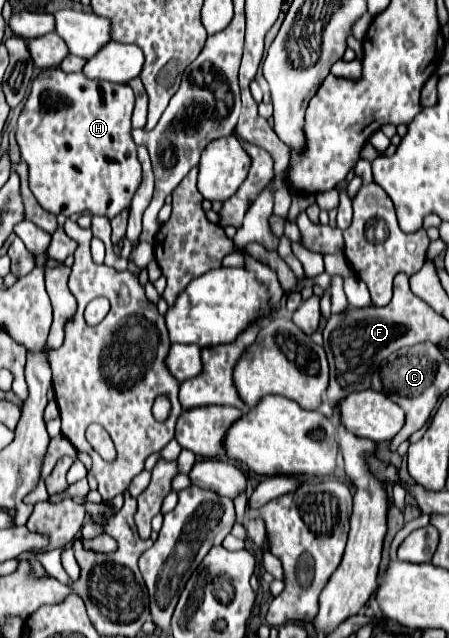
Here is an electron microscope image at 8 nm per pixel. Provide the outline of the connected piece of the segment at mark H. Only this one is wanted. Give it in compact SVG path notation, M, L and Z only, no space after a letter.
M60 68L40 72L30 96L22 108L16 128L16 142L22 160L28 164L28 184L38 204L52 212L64 214L100 214L114 218L120 208L128 208L140 184L142 168L136 158L136 144L130 136L130 116L134 108L134 92L128 84L112 84L106 80L90 80L82 72L64 74Z

